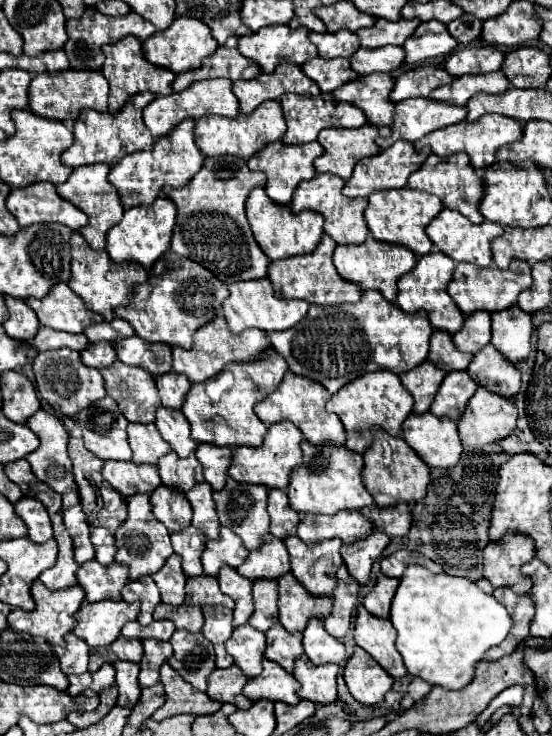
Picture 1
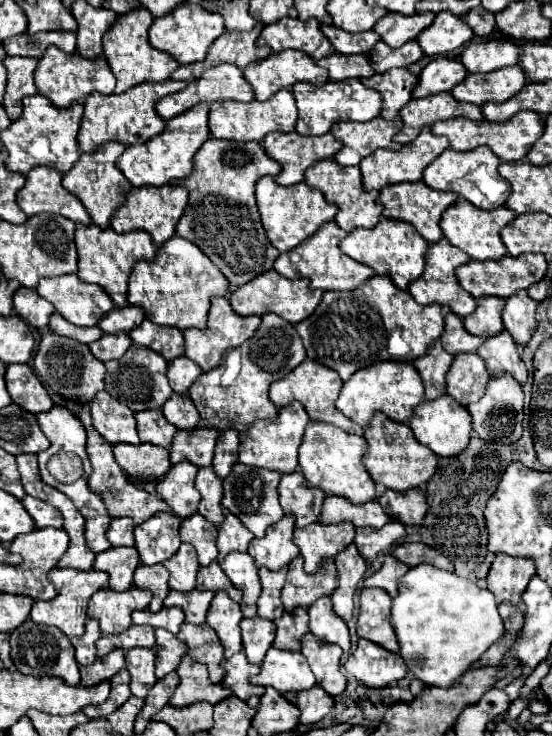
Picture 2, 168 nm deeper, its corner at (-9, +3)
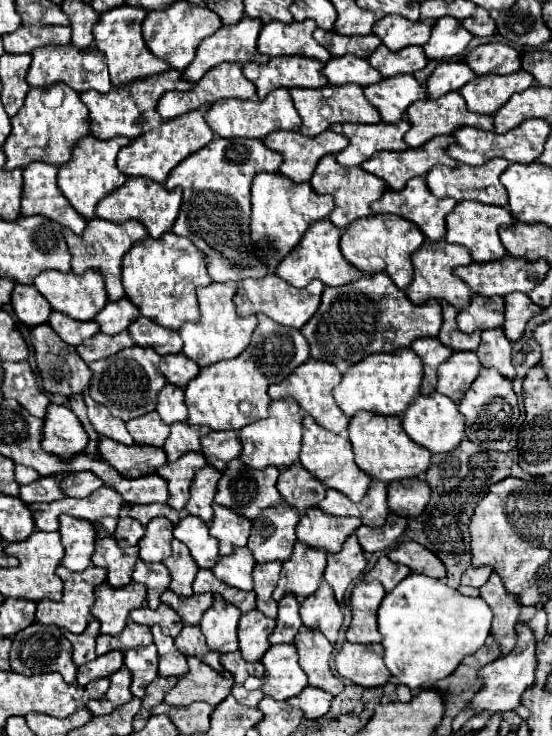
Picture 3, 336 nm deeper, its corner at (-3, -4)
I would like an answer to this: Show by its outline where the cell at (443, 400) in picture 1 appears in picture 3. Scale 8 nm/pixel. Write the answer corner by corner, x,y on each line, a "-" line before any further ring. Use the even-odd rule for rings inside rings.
453,353
437,369
437,391
451,397
455,403
465,395
469,385
477,379
481,363
475,353

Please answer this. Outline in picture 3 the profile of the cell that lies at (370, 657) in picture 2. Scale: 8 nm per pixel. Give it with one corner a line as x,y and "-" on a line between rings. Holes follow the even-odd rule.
345,641
335,657
337,673
361,687
383,687
391,673
383,663
383,649
379,643
349,643

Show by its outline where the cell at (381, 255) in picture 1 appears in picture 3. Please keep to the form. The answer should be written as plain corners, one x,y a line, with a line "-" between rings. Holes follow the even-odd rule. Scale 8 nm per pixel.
371,215
371,217
361,217
353,221
347,229
343,229
341,251
345,259
357,269
365,273
387,271
397,287
407,289
413,279
411,253
417,251
423,245
423,241
425,237
415,223
405,221
401,217
393,217
393,215

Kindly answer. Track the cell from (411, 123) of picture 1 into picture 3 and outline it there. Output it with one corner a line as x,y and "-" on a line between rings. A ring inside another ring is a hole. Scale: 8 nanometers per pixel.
451,91
441,95
439,99
423,99
423,101
415,101
409,109
407,109
407,119
411,121
411,129
405,135
405,143
409,147
421,147
427,141
431,141
437,135
451,135
461,127
477,127
483,131
493,131
493,117
489,115
477,115
471,113
465,105
465,99
461,99
459,91

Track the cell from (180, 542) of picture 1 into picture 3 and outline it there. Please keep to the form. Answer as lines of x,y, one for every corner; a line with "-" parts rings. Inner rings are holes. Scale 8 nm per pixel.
187,515
181,523
175,525
173,533
179,541
183,541
189,547
191,557
197,565
201,565
203,569
211,569
215,565
219,557
217,539
209,535
209,527
203,519

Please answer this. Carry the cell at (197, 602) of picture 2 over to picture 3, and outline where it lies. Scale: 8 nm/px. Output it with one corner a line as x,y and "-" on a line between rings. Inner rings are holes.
167,589
161,595
161,601
177,611
183,625
197,625
201,621
203,613
209,609
209,605
213,601
213,593
203,593
203,595
193,595
193,597
179,597
171,589

